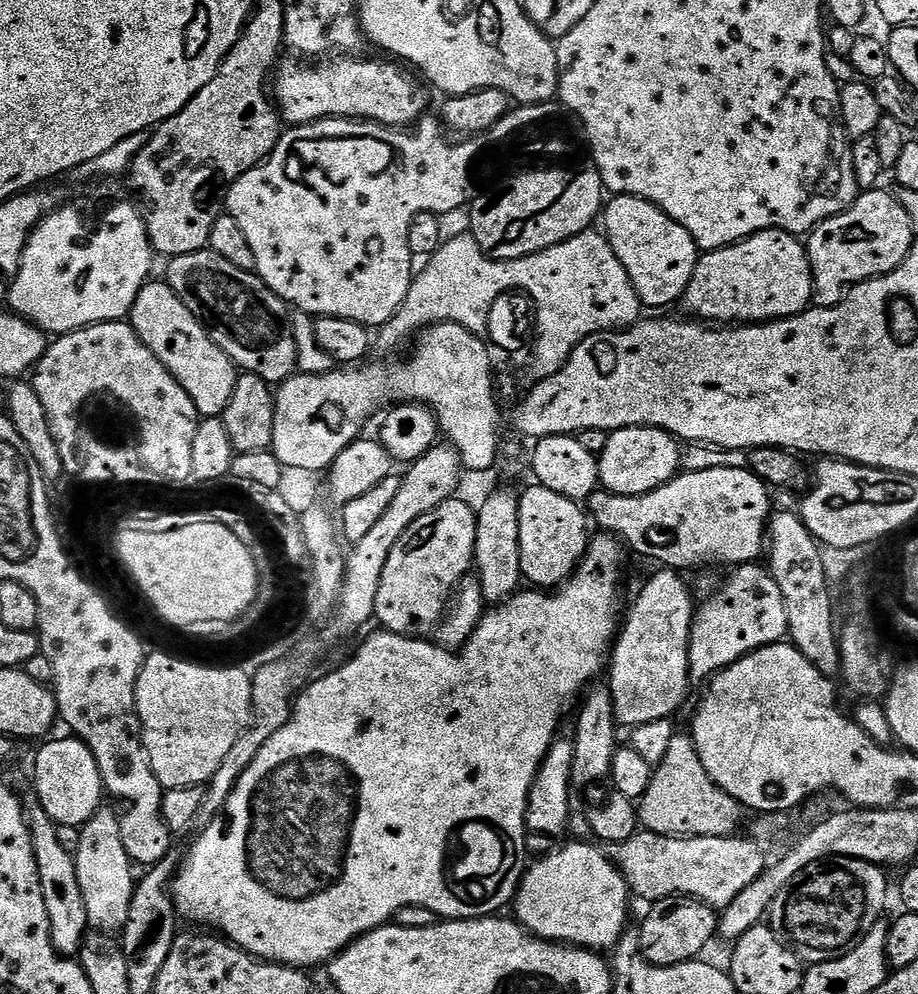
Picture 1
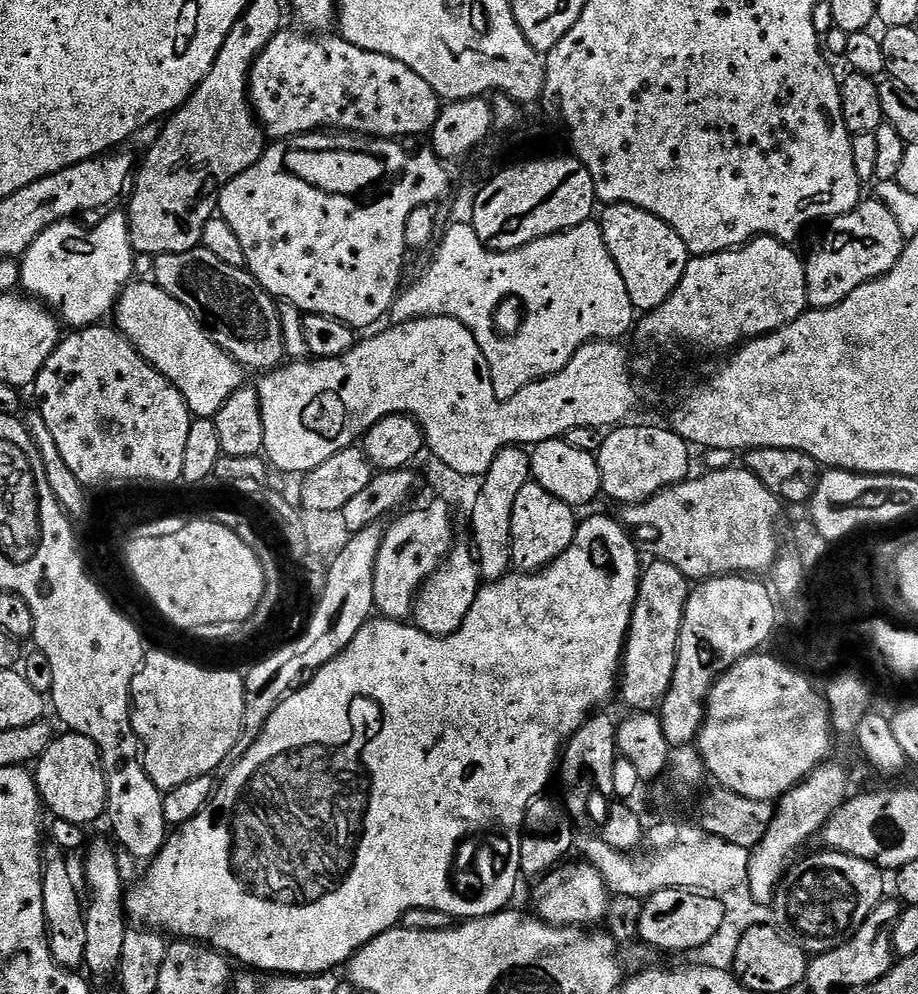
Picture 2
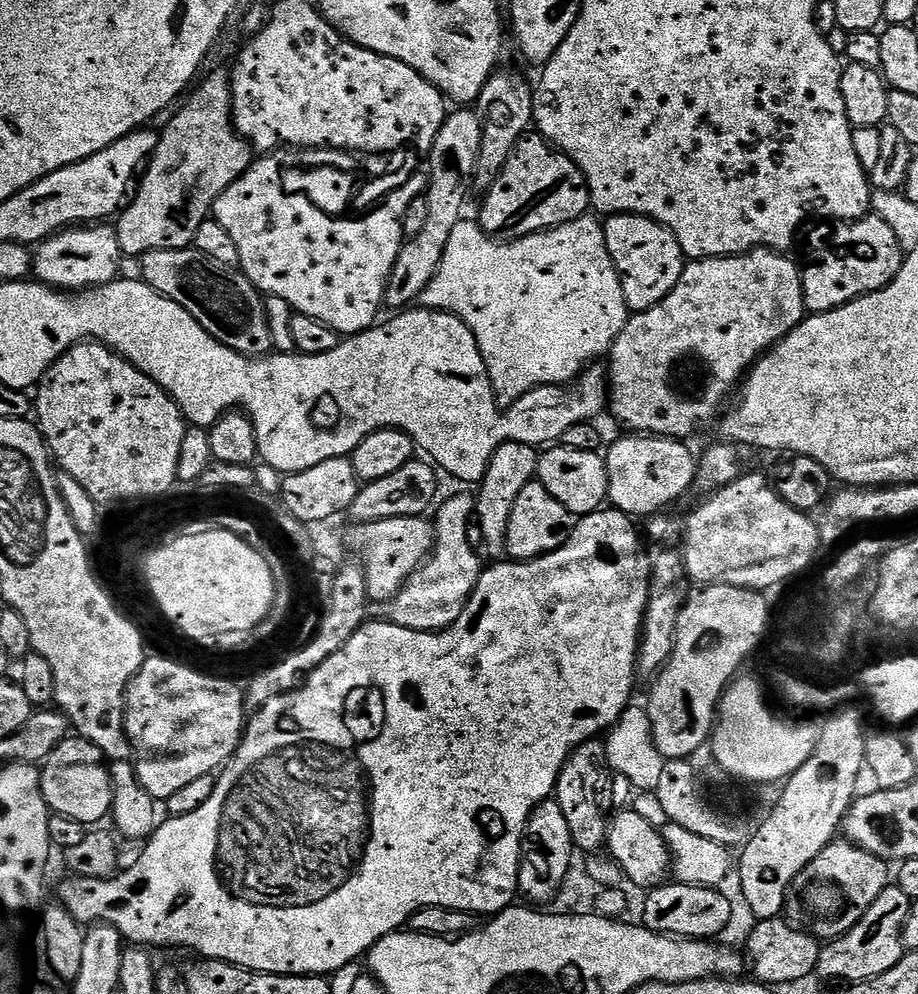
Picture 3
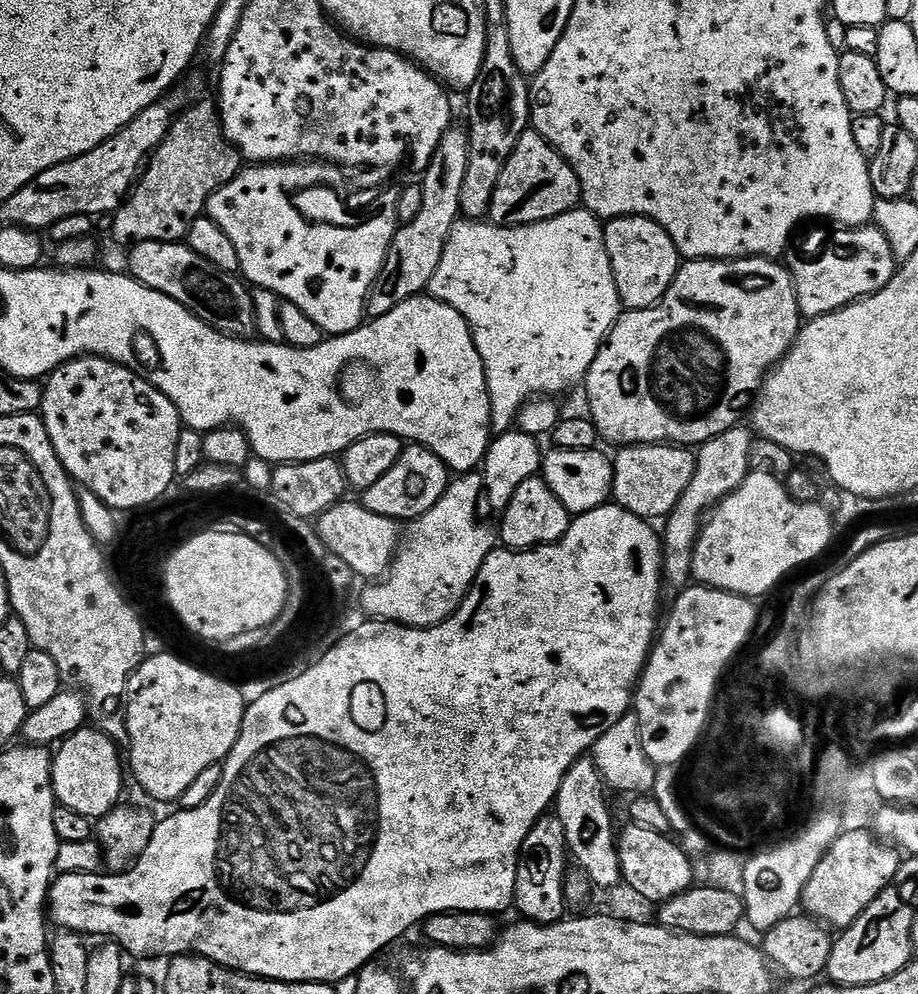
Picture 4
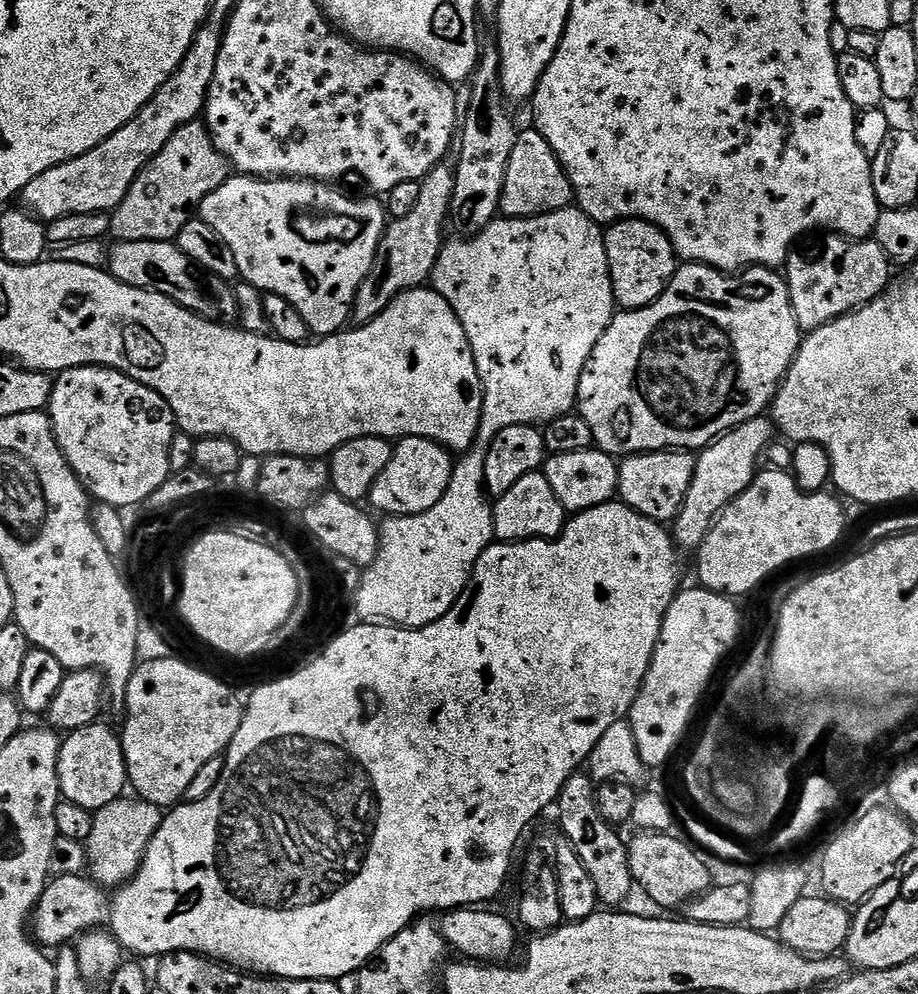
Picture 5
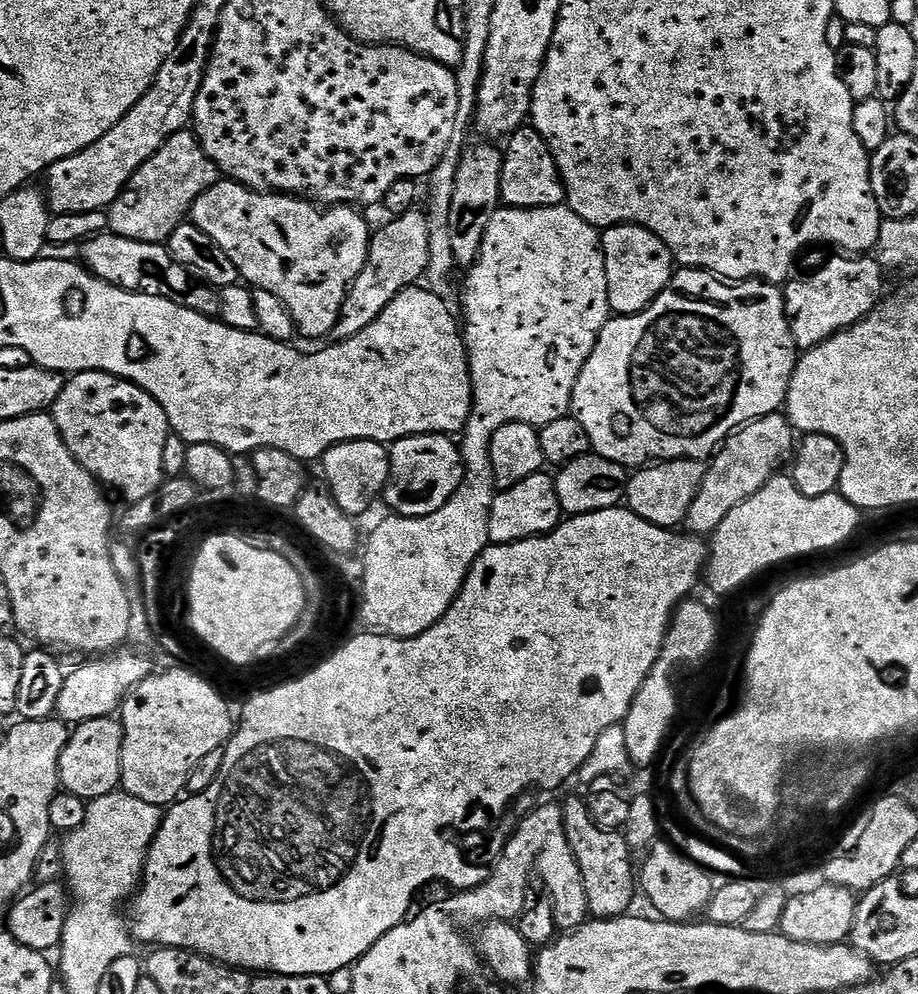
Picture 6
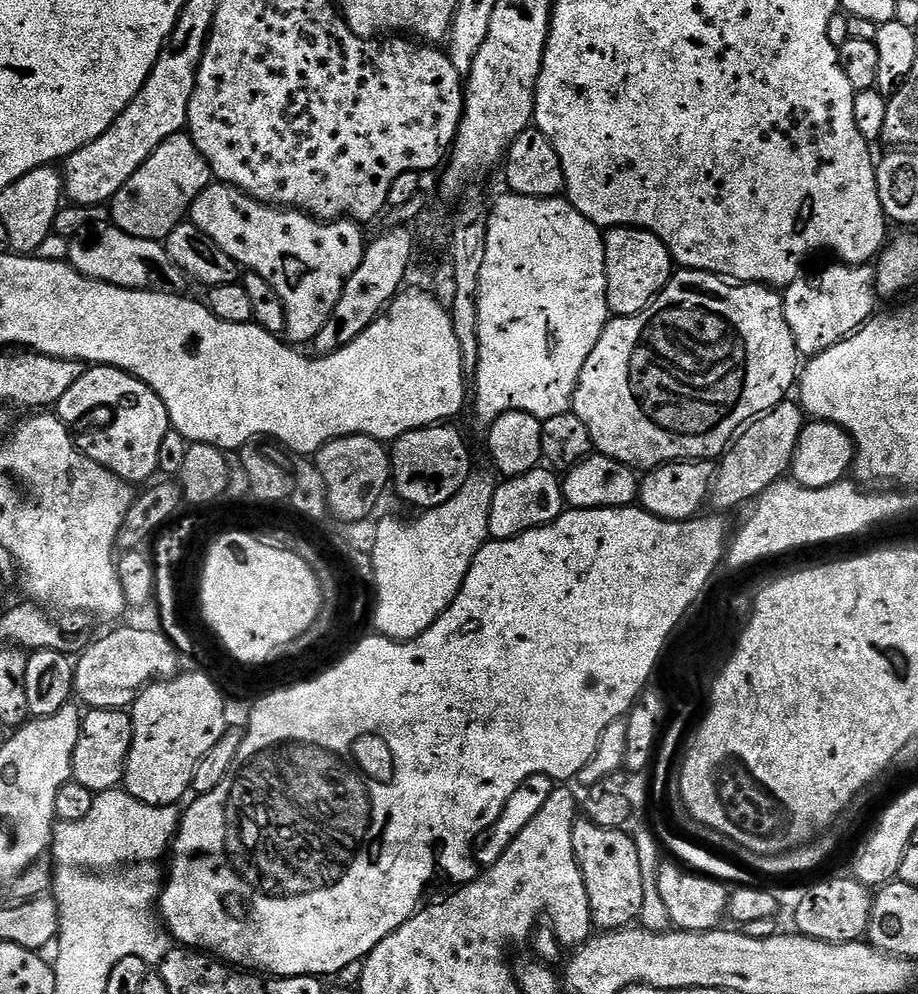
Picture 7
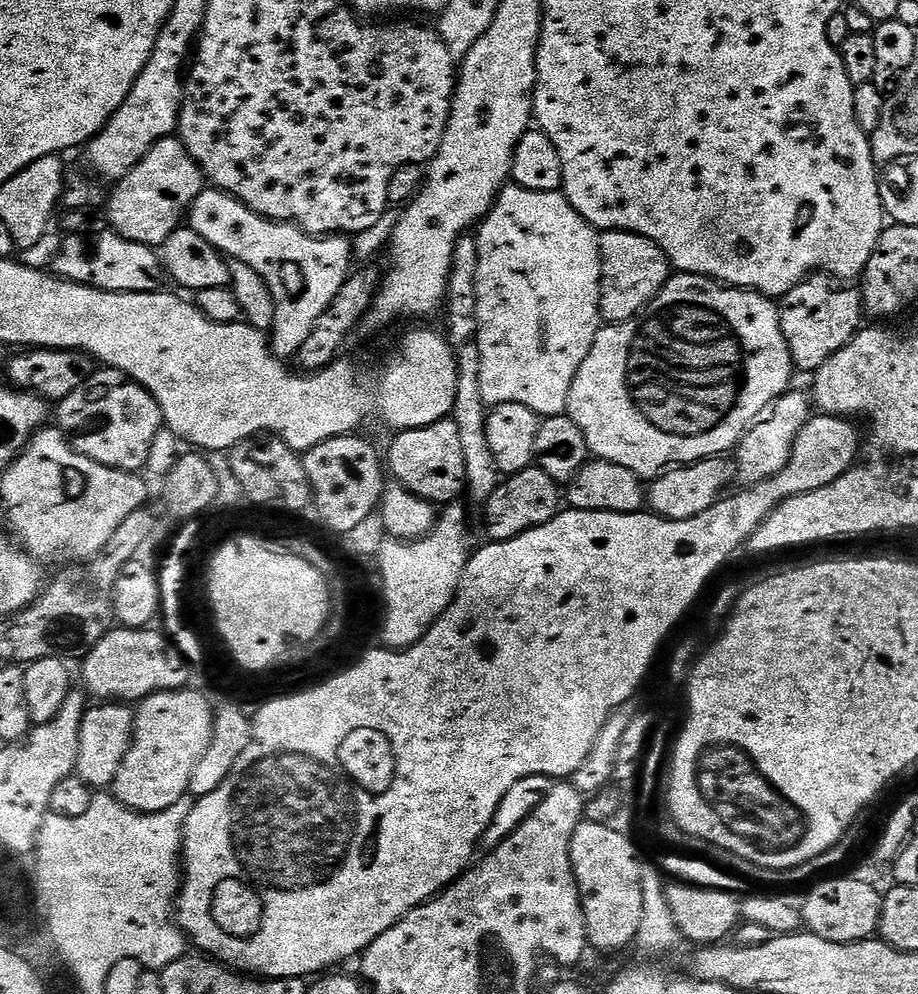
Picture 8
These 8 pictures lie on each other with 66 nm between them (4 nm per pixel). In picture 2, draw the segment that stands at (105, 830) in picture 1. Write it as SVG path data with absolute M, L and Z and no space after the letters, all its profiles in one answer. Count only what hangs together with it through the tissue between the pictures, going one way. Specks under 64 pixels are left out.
M104 840L87 845L88 857L84 860L84 876L92 891L92 901L87 901L85 916L86 950L84 964L96 976L117 975L122 958L122 942L126 942L130 924L126 919L126 883L120 877L120 864L116 861L117 849Z

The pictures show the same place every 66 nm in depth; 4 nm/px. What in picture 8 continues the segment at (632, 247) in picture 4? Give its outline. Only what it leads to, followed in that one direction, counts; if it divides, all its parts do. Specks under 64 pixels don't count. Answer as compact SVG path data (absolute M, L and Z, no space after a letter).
M600 232L600 315L608 324L621 324L640 315L670 279L666 254L654 242L633 232Z

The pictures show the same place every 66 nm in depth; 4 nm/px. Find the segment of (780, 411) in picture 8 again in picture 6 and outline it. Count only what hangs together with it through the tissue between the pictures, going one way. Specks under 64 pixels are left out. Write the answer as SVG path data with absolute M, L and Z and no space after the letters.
M775 412L769 416L763 416L757 420L751 420L743 428L736 429L707 461L702 486L690 502L686 528L691 535L701 538L711 537L712 533L750 494L758 494L766 482L777 475L780 463L784 460L784 455L791 453L794 448L794 429L792 423L788 421L787 415Z

